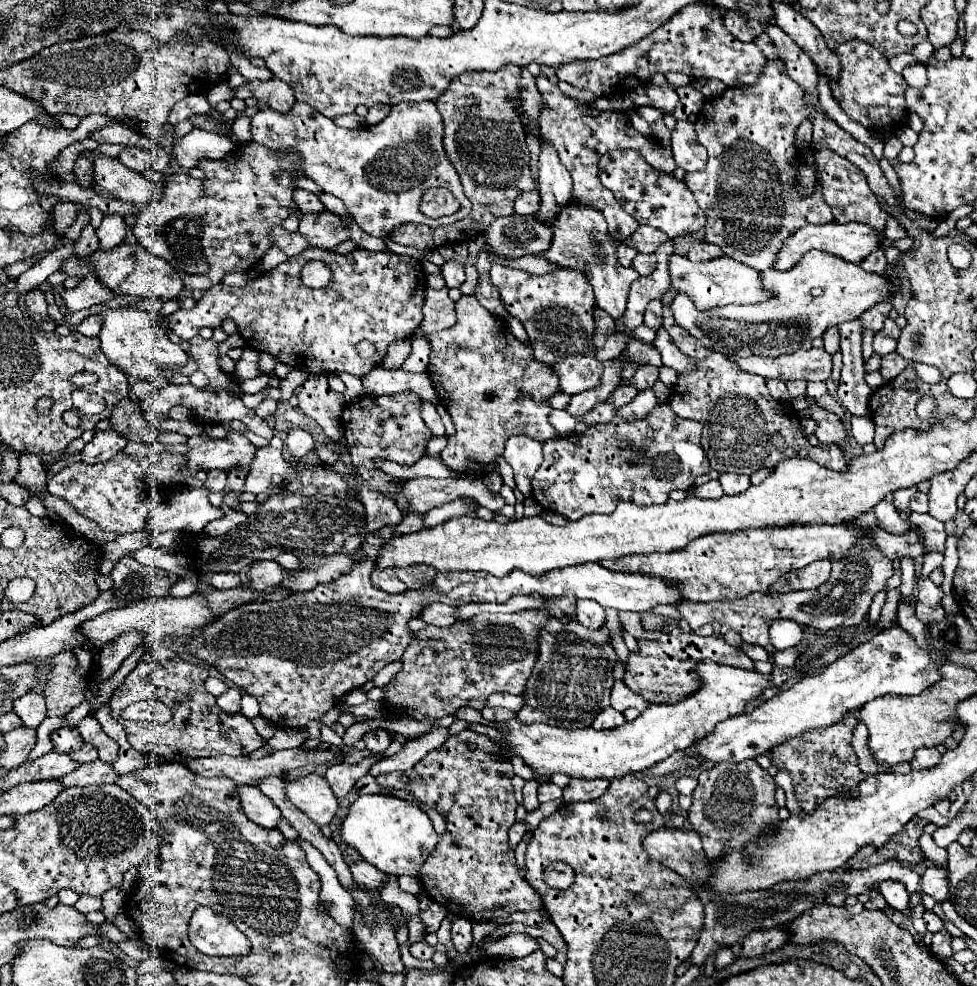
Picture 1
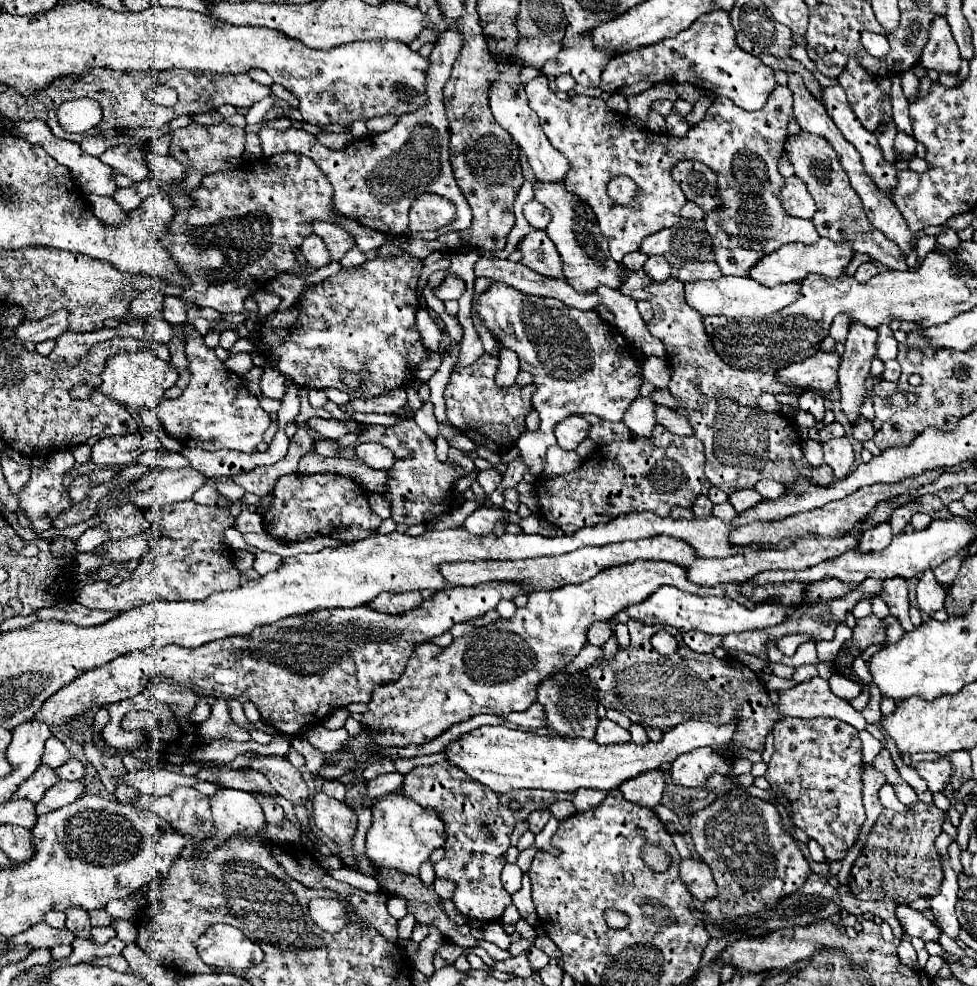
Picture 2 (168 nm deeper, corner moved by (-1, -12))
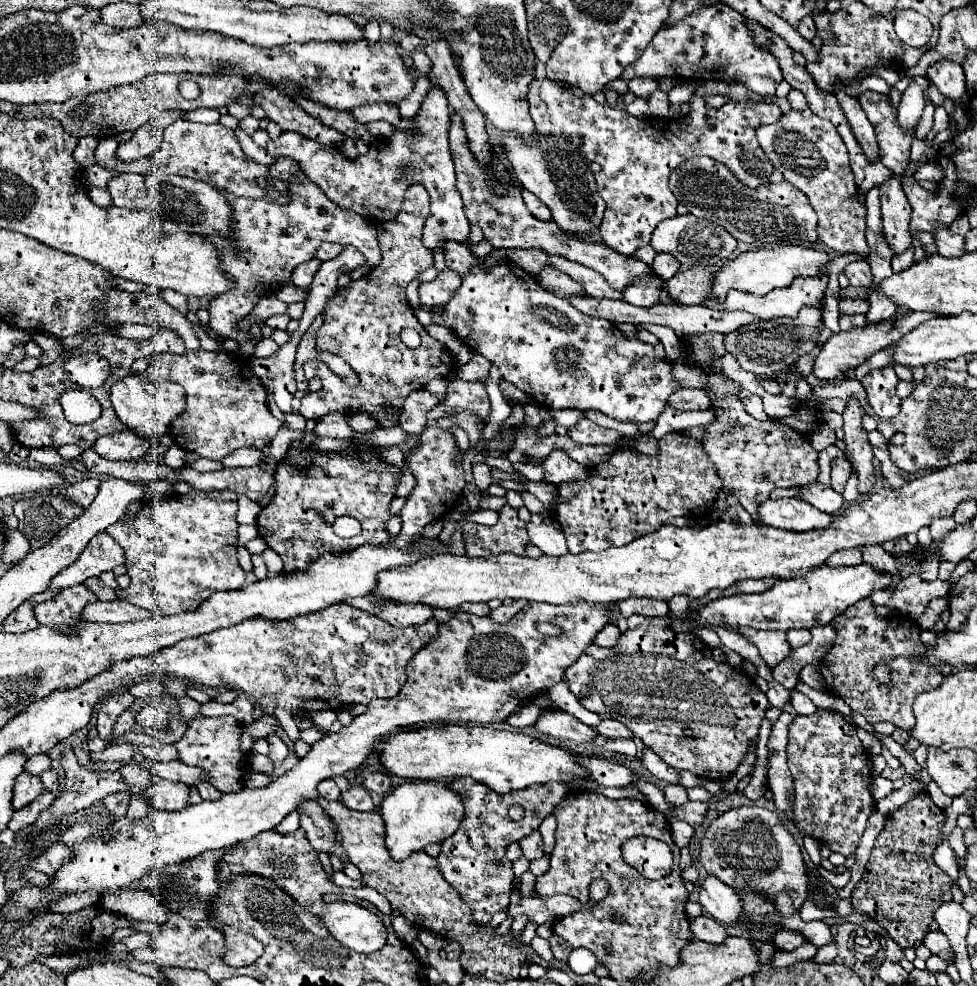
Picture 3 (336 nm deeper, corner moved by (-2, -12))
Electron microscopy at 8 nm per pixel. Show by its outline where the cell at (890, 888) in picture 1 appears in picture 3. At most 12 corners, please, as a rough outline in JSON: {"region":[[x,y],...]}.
{"region":[[929,931],[923,945],[933,955],[955,961],[947,937],[941,931]]}

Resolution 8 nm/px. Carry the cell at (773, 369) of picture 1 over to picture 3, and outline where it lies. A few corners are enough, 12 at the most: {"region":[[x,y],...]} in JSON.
{"region":[[895,315],[891,323],[833,335],[815,359],[813,375],[843,377],[873,353],[937,315]]}

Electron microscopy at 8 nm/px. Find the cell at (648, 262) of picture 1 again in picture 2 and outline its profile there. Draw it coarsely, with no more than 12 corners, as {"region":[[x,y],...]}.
{"region":[[648,257],[644,271],[654,281],[666,281],[672,267],[662,257]]}

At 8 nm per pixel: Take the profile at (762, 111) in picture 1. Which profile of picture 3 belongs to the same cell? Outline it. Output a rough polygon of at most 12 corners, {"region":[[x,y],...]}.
{"region":[[533,79],[537,133],[569,137],[607,203],[601,237],[633,255],[675,215],[667,179],[715,157],[753,189],[775,103],[639,119]]}

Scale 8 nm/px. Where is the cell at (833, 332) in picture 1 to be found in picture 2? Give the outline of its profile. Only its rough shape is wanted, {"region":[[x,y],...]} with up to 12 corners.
{"region":[[838,315],[830,327],[830,337],[844,343],[850,327],[848,315]]}

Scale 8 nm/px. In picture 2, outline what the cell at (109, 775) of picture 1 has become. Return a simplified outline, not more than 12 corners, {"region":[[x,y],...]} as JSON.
{"region":[[62,781],[50,787],[36,813],[60,809],[84,795],[82,781]]}

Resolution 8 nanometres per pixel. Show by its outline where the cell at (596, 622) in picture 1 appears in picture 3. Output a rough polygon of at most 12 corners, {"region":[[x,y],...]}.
{"region":[[607,623],[595,637],[601,647],[613,647],[621,631]]}

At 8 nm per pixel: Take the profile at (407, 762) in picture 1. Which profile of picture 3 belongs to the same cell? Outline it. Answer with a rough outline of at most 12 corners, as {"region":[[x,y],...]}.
{"region":[[357,785],[339,801],[355,811],[373,811],[371,793]]}

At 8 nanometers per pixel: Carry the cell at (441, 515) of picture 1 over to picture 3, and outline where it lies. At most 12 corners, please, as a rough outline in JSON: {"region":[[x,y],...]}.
{"region":[[527,523],[529,539],[547,555],[565,555],[567,543],[553,525]]}

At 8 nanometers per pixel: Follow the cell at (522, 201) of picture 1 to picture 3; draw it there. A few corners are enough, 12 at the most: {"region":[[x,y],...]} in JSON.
{"region":[[523,191],[527,209],[541,221],[551,221],[551,211],[529,191]]}

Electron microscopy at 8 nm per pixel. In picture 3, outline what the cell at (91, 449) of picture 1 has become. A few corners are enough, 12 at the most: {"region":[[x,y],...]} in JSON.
{"region":[[131,431],[99,437],[105,459],[135,461],[151,443]]}

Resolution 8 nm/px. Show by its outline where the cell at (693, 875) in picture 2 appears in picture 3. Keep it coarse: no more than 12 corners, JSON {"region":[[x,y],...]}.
{"region":[[709,875],[701,907],[721,925],[737,925],[741,899],[733,887]]}

